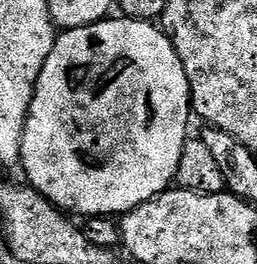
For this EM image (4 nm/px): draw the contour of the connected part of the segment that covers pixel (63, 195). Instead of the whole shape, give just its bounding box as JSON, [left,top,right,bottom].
[20,16,192,218]

